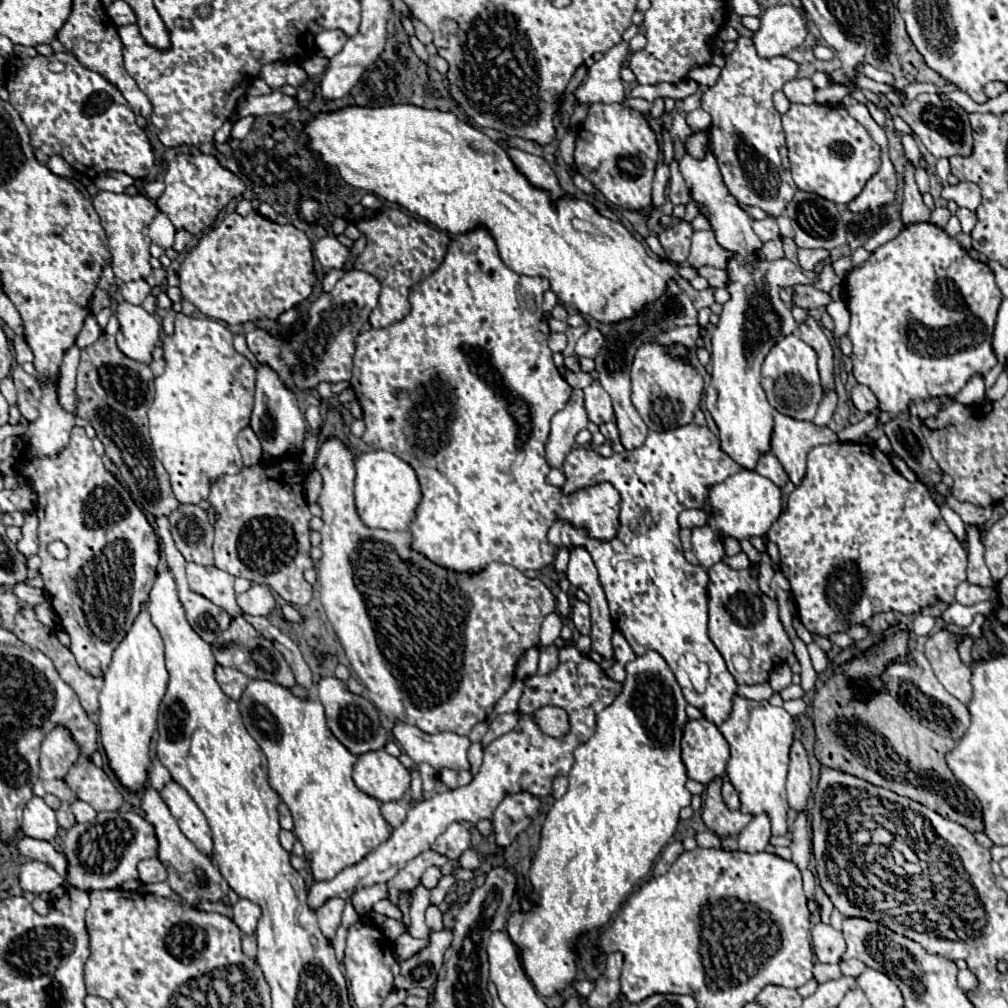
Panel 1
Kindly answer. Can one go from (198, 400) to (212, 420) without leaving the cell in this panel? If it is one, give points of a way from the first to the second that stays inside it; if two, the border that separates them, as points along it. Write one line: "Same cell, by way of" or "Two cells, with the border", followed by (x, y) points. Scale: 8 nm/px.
Same cell, by way of (213, 407)

